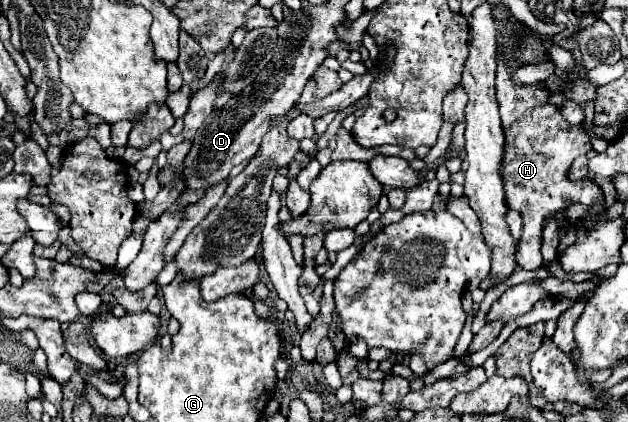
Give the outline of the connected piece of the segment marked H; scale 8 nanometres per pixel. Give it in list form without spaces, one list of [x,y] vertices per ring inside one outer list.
[[[498,62],[496,74],[496,96],[502,114],[502,126],[506,130],[504,144],[504,160],[502,160],[502,176],[506,190],[506,204],[512,210],[522,214],[522,236],[518,244],[518,264],[524,270],[538,270],[542,262],[540,254],[540,236],[542,236],[542,220],[546,214],[552,214],[566,204],[590,204],[592,190],[588,180],[568,180],[568,170],[578,156],[590,152],[590,136],[580,128],[572,126],[560,114],[560,108],[548,104],[550,92],[542,88],[542,84],[532,86],[514,86],[510,78],[512,66],[506,62]]]

